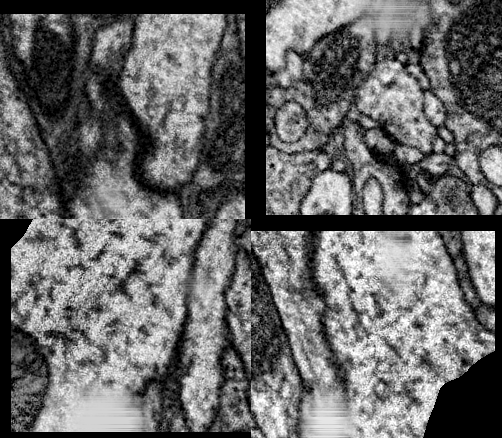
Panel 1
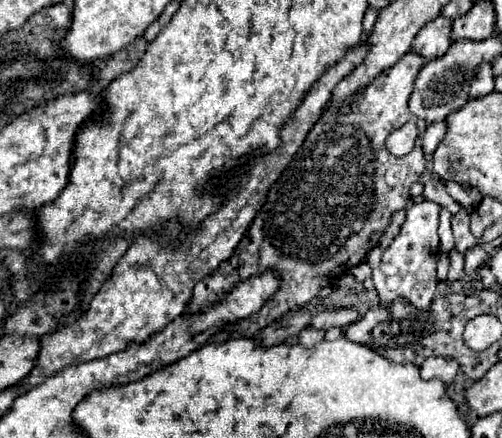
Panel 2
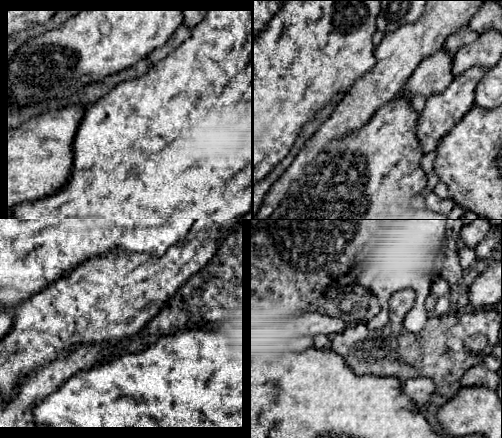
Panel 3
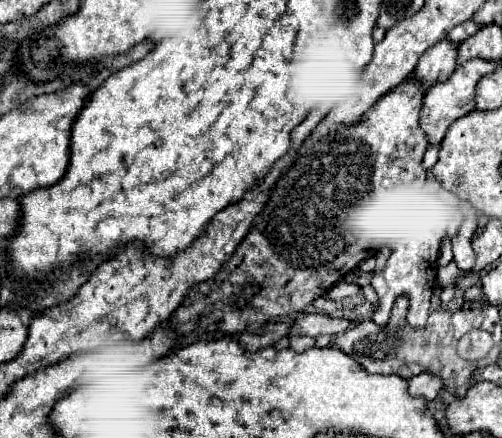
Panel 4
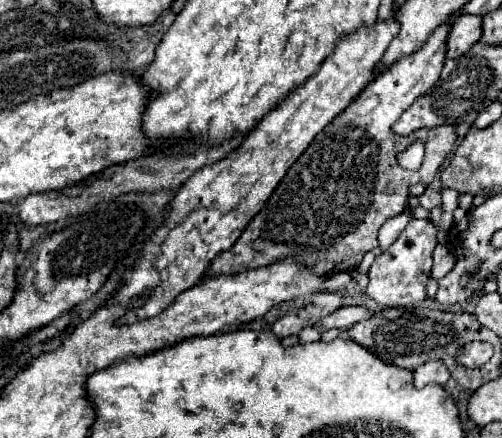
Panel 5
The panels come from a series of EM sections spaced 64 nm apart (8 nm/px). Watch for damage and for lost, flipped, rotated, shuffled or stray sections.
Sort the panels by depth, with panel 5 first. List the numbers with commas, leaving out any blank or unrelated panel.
5, 1, 2, 4, 3

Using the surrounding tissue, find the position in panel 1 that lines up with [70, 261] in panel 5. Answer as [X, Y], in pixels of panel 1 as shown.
[49, 55]

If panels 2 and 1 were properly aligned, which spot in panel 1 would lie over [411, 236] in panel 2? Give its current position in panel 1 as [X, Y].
[413, 118]

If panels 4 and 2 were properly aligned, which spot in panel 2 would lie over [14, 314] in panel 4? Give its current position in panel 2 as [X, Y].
[21, 330]

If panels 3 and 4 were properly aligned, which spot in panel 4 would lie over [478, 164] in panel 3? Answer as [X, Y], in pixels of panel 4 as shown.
[475, 164]

